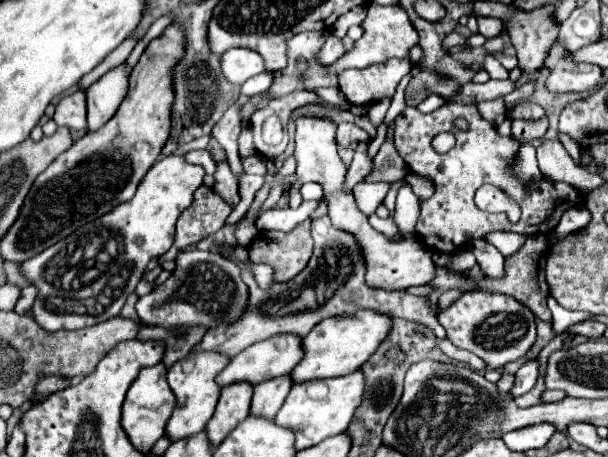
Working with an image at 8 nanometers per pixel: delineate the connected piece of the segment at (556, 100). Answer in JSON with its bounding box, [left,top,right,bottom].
[529,74,581,138]

